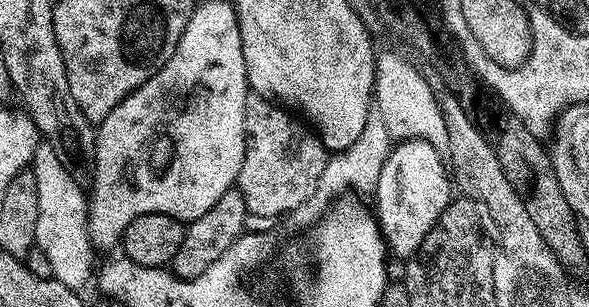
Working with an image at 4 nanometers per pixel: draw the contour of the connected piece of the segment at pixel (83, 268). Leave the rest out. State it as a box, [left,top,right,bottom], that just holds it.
[32,142,96,290]

